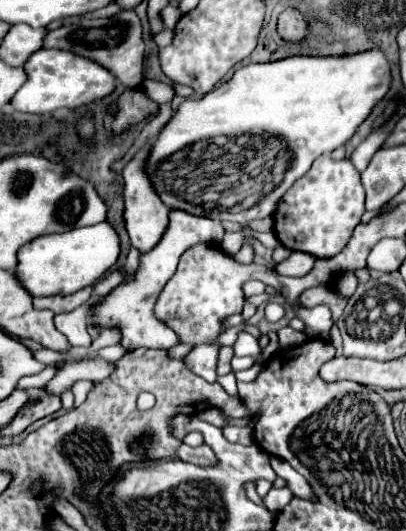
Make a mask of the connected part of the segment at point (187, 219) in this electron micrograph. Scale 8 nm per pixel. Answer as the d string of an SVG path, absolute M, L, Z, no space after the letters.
M170 210L170 222L168 230L160 238L158 246L152 248L150 252L140 256L140 266L130 282L122 282L114 290L110 290L96 306L92 306L92 324L100 330L104 328L118 328L122 334L120 344L128 350L136 348L170 348L178 344L178 336L174 330L170 330L162 320L156 318L154 314L154 304L166 286L166 282L172 278L178 266L178 258L194 244L198 242L216 242L220 244L224 236L224 228L220 222L212 218L202 218L188 214L184 210Z

